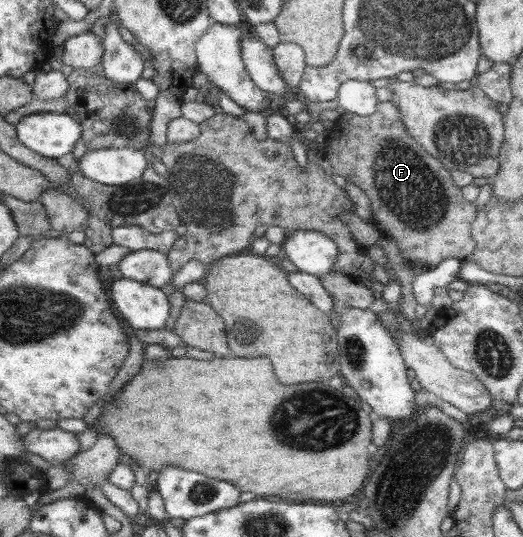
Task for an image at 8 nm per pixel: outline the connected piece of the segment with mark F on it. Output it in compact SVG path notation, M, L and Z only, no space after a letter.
M394 99L377 102L374 113L367 116L345 111L334 128L338 133L331 136L331 146L326 151L326 158L330 161L334 174L343 176L345 181L352 182L364 192L370 200L374 227L380 235L392 238L405 261L432 268L444 259L462 260L473 253L475 244L470 237L470 223L476 213L475 203L470 203L461 196L461 188L452 181L450 171L434 157L430 157L406 132Z

